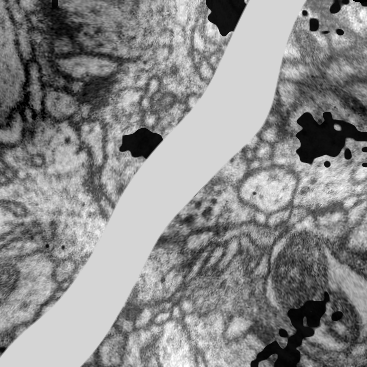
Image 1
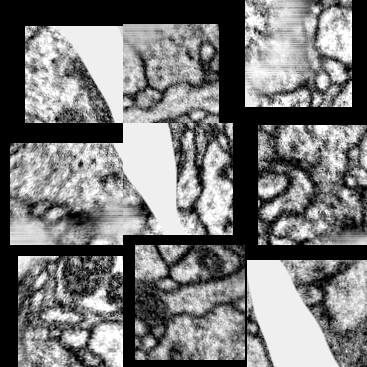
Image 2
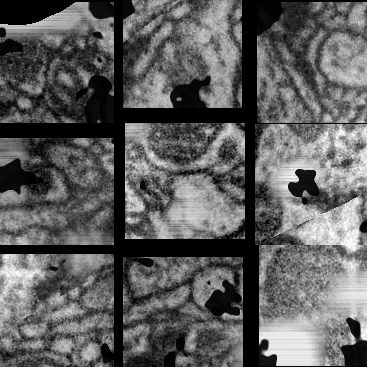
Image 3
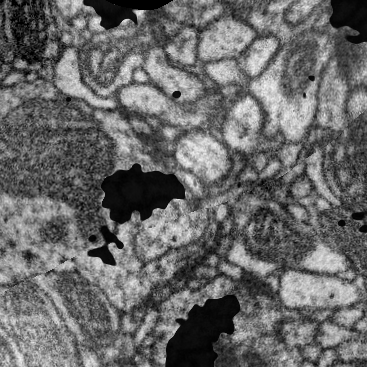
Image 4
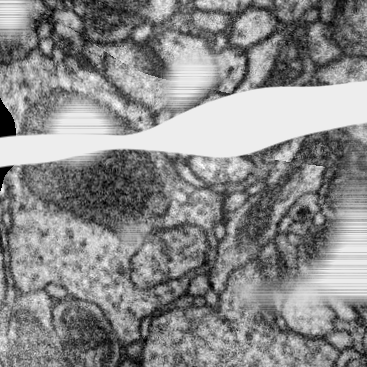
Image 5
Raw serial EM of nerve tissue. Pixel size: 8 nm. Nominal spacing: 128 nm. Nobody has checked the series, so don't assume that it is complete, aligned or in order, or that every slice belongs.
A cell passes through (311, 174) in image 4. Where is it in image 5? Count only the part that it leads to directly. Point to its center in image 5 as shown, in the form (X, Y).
(279, 67)

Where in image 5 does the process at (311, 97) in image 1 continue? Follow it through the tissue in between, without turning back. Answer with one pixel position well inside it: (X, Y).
(232, 62)

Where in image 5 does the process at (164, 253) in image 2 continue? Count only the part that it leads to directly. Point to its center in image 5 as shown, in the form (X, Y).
(255, 24)

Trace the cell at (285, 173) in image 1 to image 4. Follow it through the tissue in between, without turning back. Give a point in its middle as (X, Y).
(200, 152)

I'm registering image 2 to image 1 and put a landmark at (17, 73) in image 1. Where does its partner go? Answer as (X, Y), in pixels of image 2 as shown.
(130, 195)

